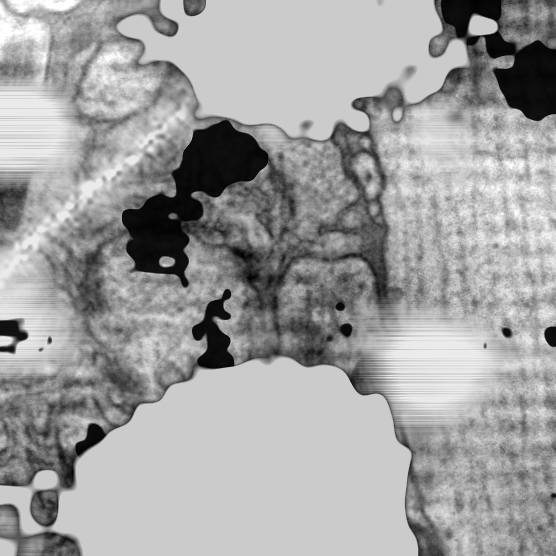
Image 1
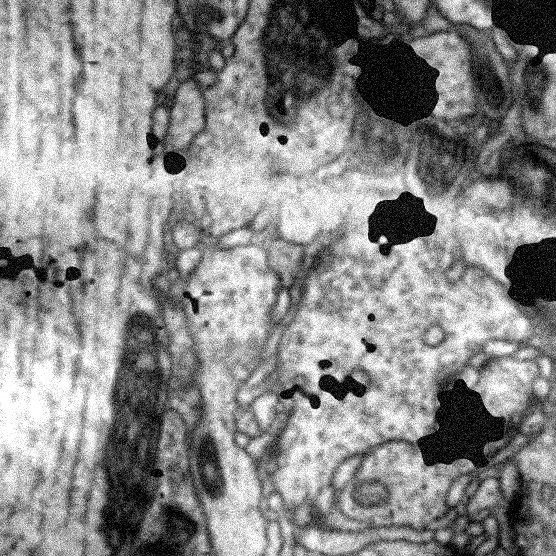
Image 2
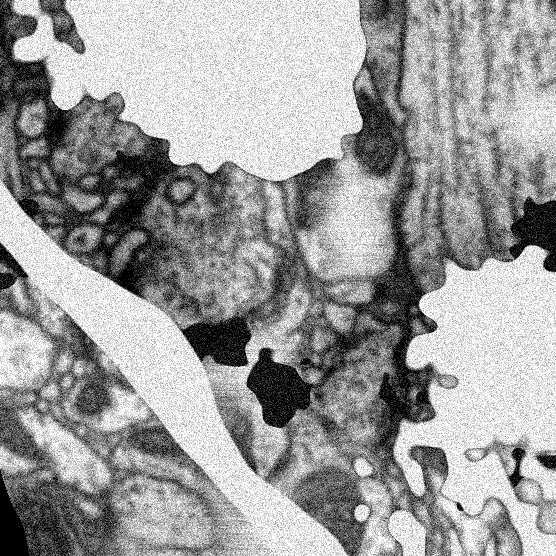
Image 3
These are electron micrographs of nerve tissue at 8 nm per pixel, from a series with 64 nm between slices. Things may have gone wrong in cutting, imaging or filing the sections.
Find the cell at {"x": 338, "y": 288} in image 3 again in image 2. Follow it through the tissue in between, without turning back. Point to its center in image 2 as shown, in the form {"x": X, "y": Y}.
{"x": 186, "y": 236}

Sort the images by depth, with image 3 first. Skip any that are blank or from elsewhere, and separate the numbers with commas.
3, 1, 2

